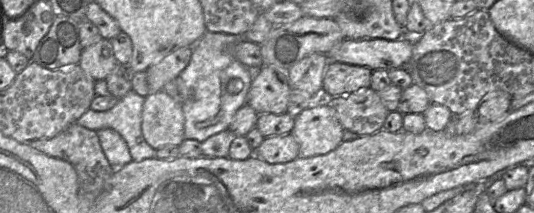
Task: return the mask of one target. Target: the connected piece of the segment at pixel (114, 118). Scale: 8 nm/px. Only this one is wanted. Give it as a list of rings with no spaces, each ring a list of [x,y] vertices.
[[[130,90],[118,99],[108,111],[88,109],[77,123],[91,130],[110,128],[117,131],[126,141],[131,157],[135,161],[157,157],[157,150],[145,140],[142,132],[142,113],[145,97]]]

